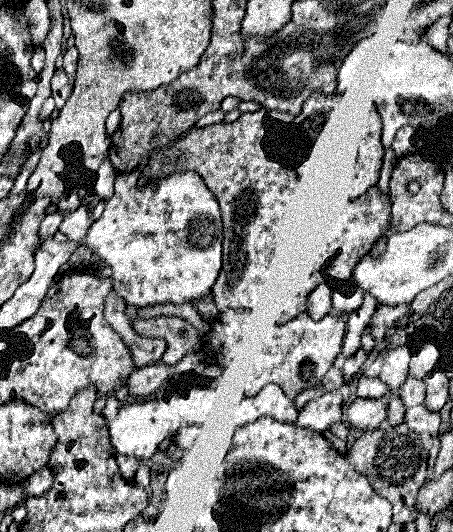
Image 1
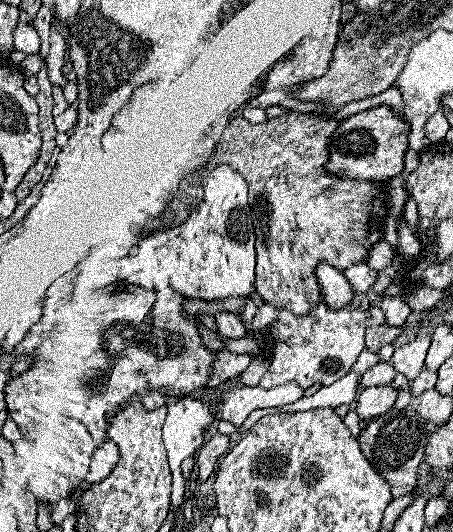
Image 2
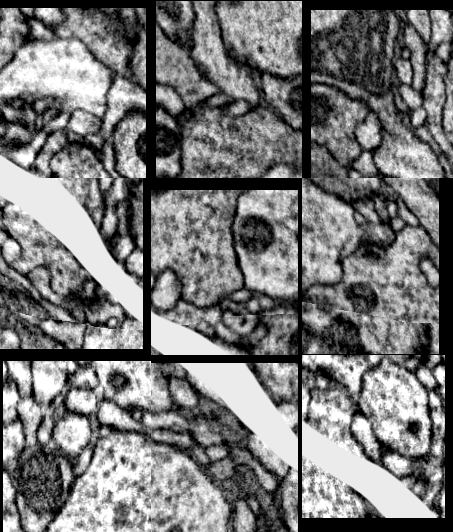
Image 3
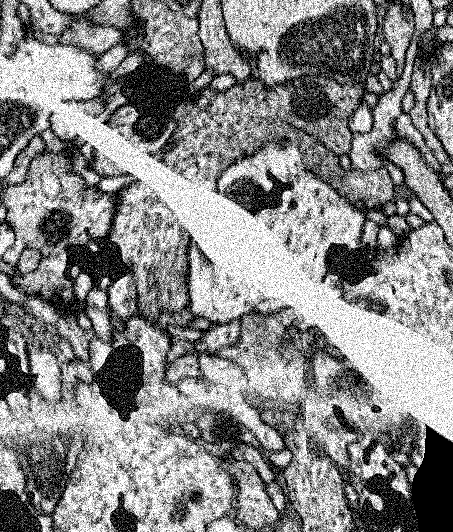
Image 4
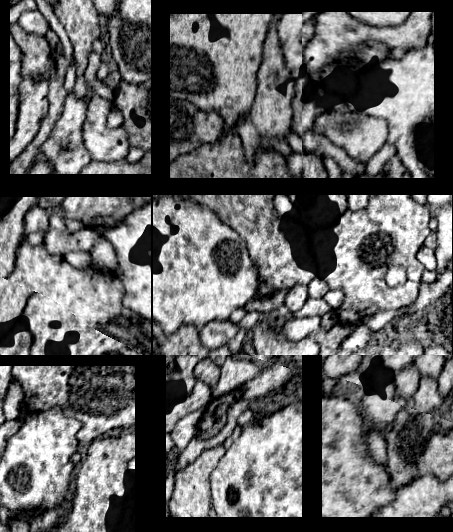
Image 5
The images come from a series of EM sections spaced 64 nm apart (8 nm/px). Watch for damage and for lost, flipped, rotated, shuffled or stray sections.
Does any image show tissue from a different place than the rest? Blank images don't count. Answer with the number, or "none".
none

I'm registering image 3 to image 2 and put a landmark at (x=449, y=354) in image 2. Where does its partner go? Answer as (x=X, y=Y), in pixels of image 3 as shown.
(x=14, y=372)

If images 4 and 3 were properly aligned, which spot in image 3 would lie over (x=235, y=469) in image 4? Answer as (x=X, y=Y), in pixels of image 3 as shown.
(x=227, y=490)

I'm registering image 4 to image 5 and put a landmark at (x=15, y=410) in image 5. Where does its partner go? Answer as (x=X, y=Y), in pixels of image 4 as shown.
(x=402, y=441)

